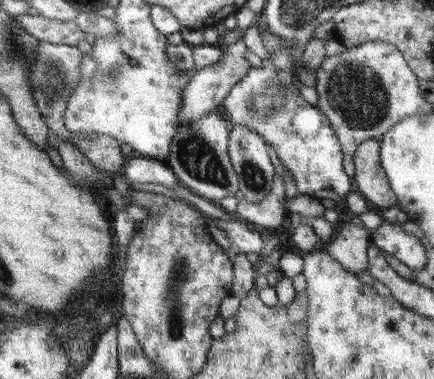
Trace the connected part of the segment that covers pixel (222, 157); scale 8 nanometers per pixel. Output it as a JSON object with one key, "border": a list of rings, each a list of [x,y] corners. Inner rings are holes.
{"border":[[[213,110],[201,120],[177,125],[171,152],[165,164],[175,173],[181,185],[208,201],[218,203],[224,197],[239,195],[238,177],[228,154],[228,140],[232,124],[223,110]]]}

